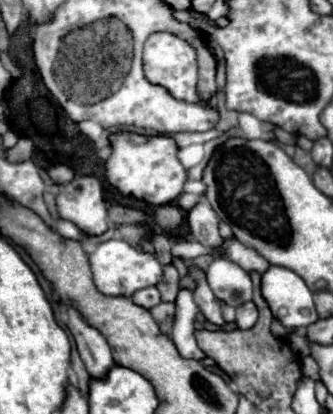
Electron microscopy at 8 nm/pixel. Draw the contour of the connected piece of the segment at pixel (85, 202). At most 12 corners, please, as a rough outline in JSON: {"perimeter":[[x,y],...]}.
{"perimeter":[[76,177],[56,197],[62,219],[84,235],[108,231],[96,177]]}

